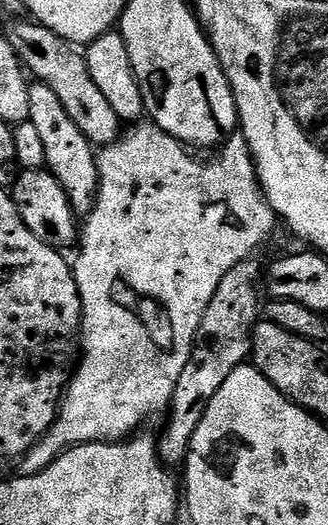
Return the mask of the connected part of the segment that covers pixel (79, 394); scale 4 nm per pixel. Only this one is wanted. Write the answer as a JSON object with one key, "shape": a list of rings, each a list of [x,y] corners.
{"shape":[[[145,121],[126,130],[116,143],[109,144],[97,155],[97,199],[93,203],[92,211],[84,220],[83,230],[79,235],[81,252],[77,255],[77,263],[75,259],[72,264],[73,276],[81,298],[79,362],[70,378],[69,386],[65,389],[65,394],[59,400],[59,414],[56,421],[53,422],[51,429],[41,441],[36,443],[20,460],[20,474],[34,475],[47,469],[47,465],[51,465],[51,461],[58,459],[64,451],[68,451],[71,447],[78,447],[84,443],[124,441],[140,428],[137,427],[140,423],[147,422],[152,415],[157,415],[160,411],[162,414],[173,400],[175,385],[191,357],[199,321],[203,321],[203,309],[207,309],[207,305],[211,305],[211,297],[215,293],[215,289],[219,289],[219,281],[223,281],[223,277],[227,277],[227,273],[235,265],[250,258],[256,247],[263,246],[272,237],[273,226],[278,226],[279,220],[273,214],[271,205],[261,191],[253,155],[249,151],[244,135],[240,133],[230,135],[217,153],[221,155],[215,156],[210,163],[201,164],[192,154],[196,155],[186,144],[180,143],[178,139],[173,139],[167,132],[159,130],[152,122]]]}

